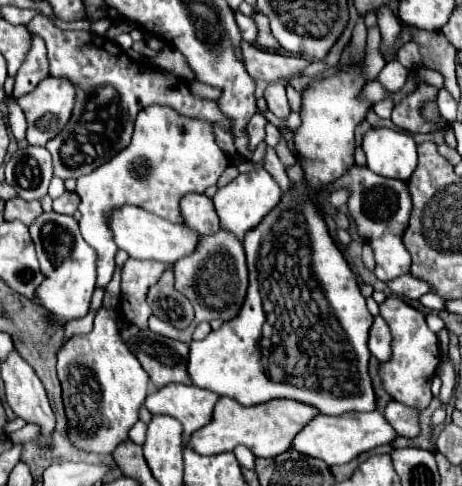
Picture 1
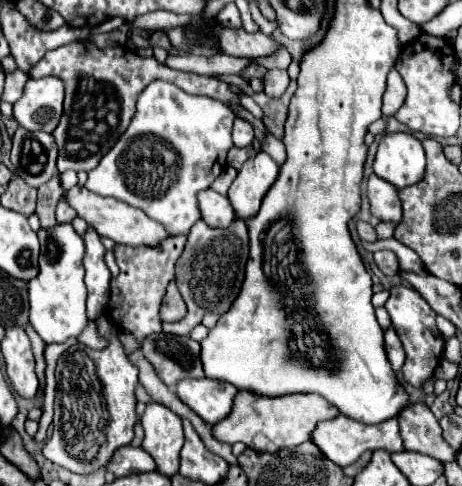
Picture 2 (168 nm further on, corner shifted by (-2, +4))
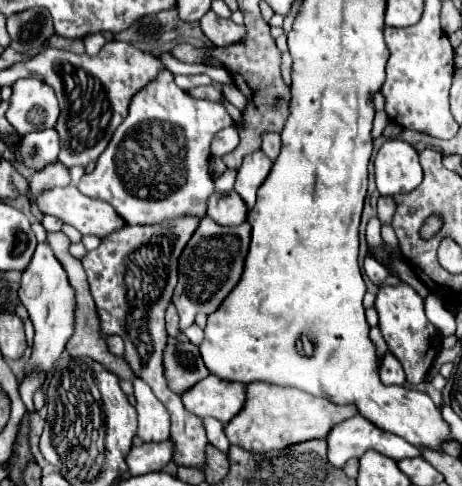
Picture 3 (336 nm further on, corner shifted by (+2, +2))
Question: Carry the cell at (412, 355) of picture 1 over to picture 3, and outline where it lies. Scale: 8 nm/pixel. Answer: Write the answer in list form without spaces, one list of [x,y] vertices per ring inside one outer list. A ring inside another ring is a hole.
[[[400,282],[398,286],[380,286],[376,294],[376,310],[380,316],[380,330],[384,340],[388,342],[388,350],[402,362],[406,372],[408,384],[420,384],[428,370],[432,368],[432,362],[436,360],[440,348],[442,348],[442,336],[438,330],[430,324],[424,312],[424,298],[406,282]]]

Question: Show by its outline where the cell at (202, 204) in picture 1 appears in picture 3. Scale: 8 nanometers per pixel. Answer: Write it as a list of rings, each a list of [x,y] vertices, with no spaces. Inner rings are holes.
[[[214,192],[208,198],[206,214],[220,226],[238,226],[238,224],[242,224],[242,220],[246,220],[248,208],[244,208],[244,204],[242,204],[240,196],[236,196],[236,192],[230,192],[230,194]]]

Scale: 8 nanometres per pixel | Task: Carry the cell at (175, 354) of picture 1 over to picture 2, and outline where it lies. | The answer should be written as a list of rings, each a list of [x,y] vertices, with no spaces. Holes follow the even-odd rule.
[[[152,334],[144,340],[142,354],[168,388],[174,388],[184,378],[204,378],[200,344],[190,336]]]

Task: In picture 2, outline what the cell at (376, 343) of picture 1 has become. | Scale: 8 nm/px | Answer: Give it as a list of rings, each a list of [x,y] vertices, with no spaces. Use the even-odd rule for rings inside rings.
[[[388,328],[388,330],[386,330],[386,334],[384,334],[384,342],[386,342],[388,360],[390,360],[392,368],[394,368],[394,372],[398,372],[398,370],[402,368],[406,356],[404,356],[404,348],[402,348],[400,338],[398,338],[398,334],[394,332],[394,328]]]

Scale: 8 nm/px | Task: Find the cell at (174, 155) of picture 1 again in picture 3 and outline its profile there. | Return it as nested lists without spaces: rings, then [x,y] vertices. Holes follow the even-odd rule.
[[[162,68],[154,80],[148,82],[130,102],[130,112],[114,132],[108,148],[100,154],[94,170],[84,174],[78,188],[80,192],[100,198],[116,208],[124,216],[126,224],[158,224],[164,220],[176,220],[182,216],[206,216],[206,198],[214,192],[214,180],[210,176],[210,144],[218,130],[232,126],[228,110],[222,104],[210,100],[192,98],[180,90],[168,68]]]

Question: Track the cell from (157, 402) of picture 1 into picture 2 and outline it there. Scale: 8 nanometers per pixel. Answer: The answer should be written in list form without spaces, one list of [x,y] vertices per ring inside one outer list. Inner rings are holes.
[[[186,378],[180,384],[176,384],[178,398],[184,404],[188,404],[210,426],[214,426],[216,422],[226,418],[226,414],[230,414],[236,392],[236,386],[210,378]]]

